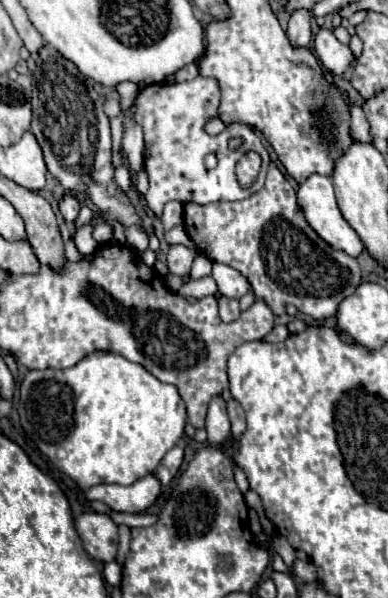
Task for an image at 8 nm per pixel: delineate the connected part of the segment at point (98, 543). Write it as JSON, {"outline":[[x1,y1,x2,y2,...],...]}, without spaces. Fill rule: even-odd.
{"outline":[[93,511,83,513,75,521,75,527,83,541,85,551,95,561,101,561,101,563,115,561,119,535,117,535,117,525,109,515,93,513]]}

